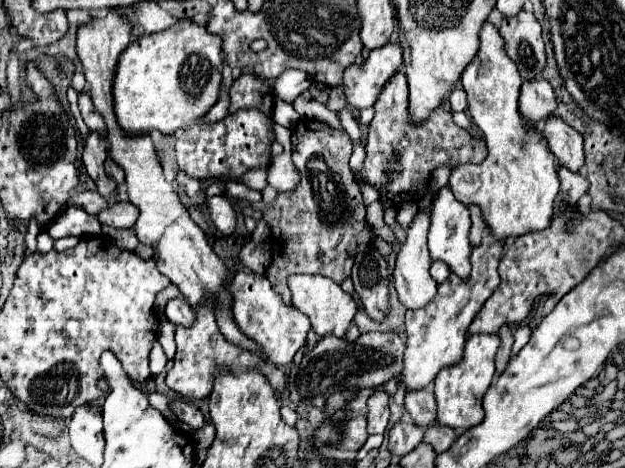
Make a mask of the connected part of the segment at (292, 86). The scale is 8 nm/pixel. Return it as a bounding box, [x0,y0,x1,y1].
[273,69,311,103]

